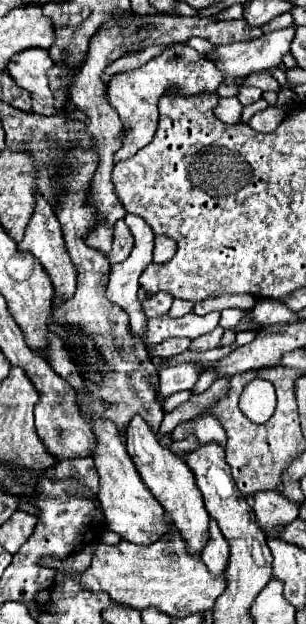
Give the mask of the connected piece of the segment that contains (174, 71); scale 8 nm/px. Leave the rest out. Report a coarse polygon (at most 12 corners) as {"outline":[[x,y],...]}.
{"outline":[[180,42],[114,74],[110,102],[132,126],[114,162],[154,138],[158,100],[216,92],[220,72]]}

